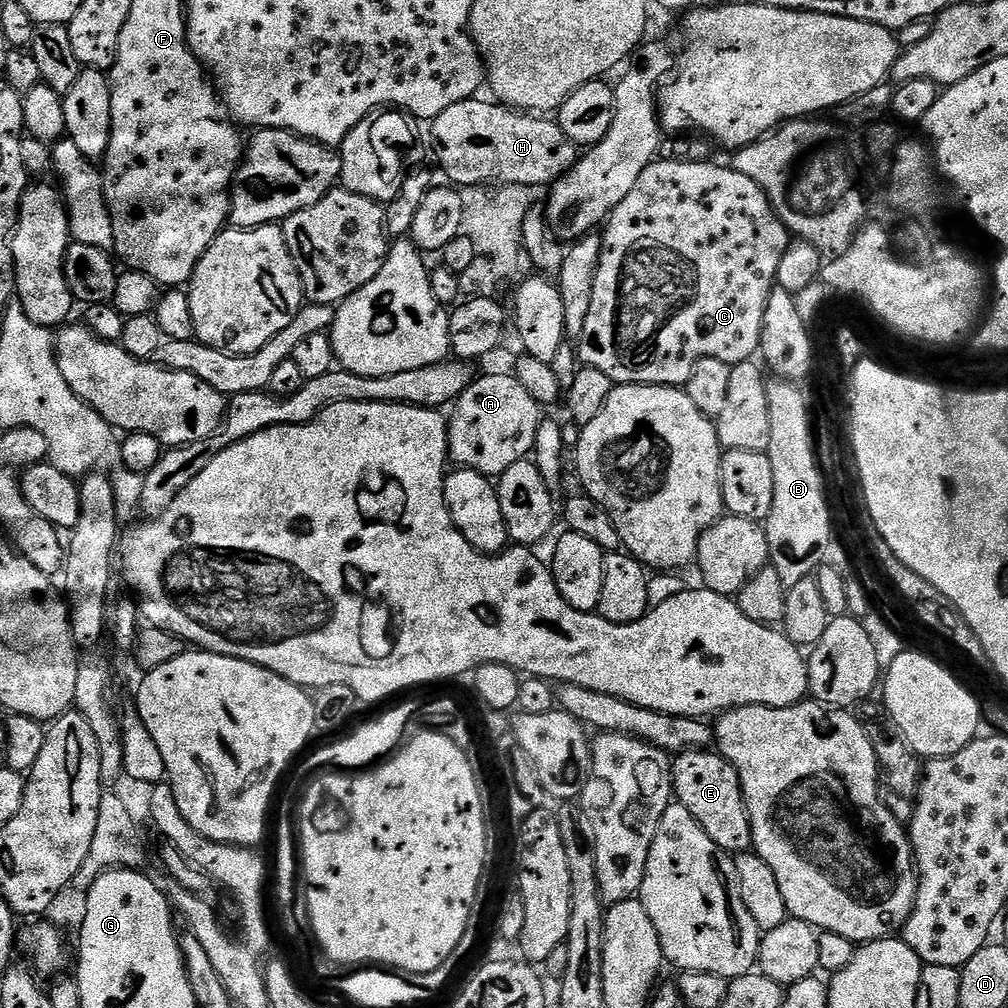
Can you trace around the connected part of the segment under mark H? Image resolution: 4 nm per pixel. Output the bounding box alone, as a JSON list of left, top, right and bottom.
[430,98,578,186]

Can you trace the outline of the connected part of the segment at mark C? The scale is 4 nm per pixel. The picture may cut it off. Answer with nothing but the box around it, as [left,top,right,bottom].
[578,159,790,386]

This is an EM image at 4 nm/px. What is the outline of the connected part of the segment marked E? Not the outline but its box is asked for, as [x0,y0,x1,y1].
[672,750,752,854]

